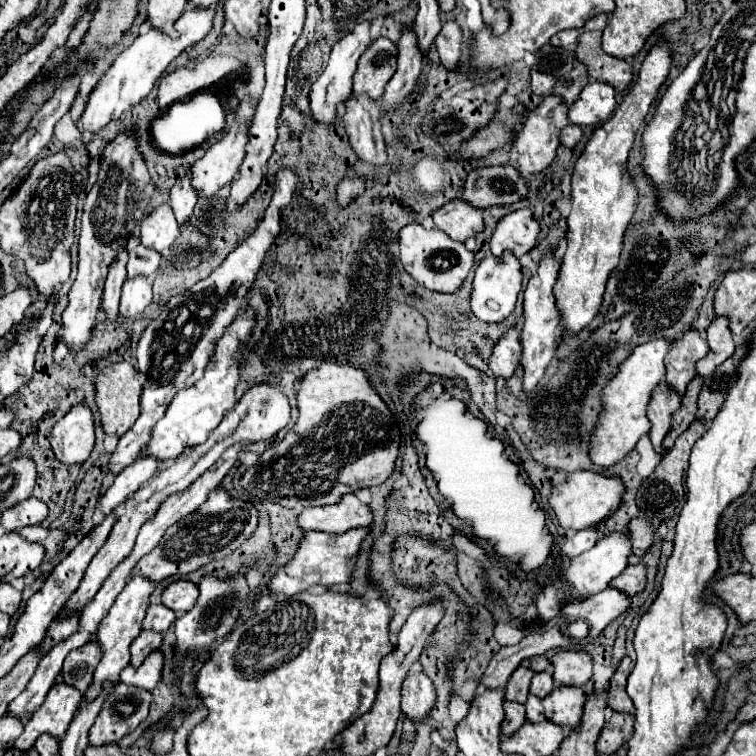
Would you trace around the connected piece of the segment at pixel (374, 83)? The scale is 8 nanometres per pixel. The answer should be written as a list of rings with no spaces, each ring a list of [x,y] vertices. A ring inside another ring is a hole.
[[[379,36],[369,50],[359,60],[357,72],[353,76],[353,92],[355,94],[369,94],[371,98],[381,98],[385,92],[385,84],[397,70],[397,46]]]

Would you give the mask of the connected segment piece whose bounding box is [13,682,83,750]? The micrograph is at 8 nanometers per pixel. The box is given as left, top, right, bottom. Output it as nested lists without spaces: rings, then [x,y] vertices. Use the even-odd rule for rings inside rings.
[[[61,682],[55,684],[49,690],[45,702],[33,712],[33,716],[25,724],[25,732],[15,740],[13,746],[17,750],[29,750],[43,732],[49,732],[55,738],[63,738],[73,714],[81,704],[81,698],[83,694],[79,690],[73,690],[71,686],[65,686]]]

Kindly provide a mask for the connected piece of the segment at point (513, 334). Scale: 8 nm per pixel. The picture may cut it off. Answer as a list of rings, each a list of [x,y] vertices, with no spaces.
[[[509,328],[505,334],[501,334],[497,344],[493,346],[493,354],[489,358],[489,368],[493,370],[493,376],[507,380],[515,372],[519,360],[521,360],[519,330]]]

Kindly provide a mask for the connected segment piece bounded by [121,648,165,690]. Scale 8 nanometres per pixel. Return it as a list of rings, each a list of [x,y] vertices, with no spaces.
[[[157,648],[145,656],[145,660],[139,668],[133,668],[131,664],[127,668],[123,668],[121,682],[137,684],[137,686],[145,686],[145,690],[153,690],[157,686],[157,682],[161,680],[163,664],[165,664],[165,654],[161,648]]]

